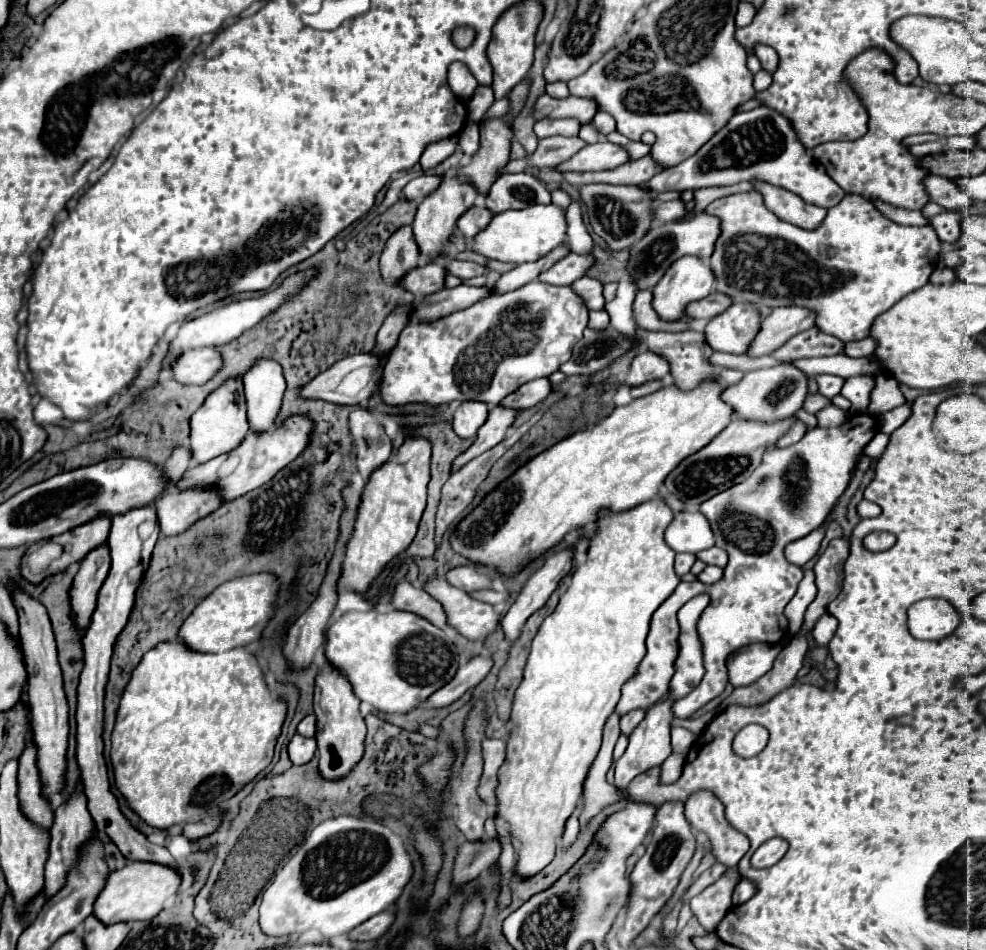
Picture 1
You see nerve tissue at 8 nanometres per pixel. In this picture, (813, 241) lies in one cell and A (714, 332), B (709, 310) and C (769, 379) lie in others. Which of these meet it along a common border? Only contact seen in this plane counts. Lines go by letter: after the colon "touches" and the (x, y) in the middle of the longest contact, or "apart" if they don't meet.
A: touches (745, 301)
B: touches (725, 294)
C: apart

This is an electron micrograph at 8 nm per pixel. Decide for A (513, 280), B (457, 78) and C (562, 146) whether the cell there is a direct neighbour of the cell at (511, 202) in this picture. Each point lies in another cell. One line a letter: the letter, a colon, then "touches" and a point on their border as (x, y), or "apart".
A: apart
B: apart
C: touches (516, 172)

